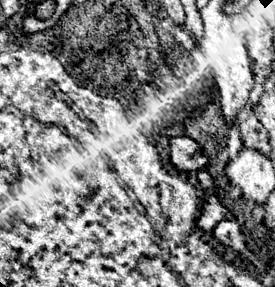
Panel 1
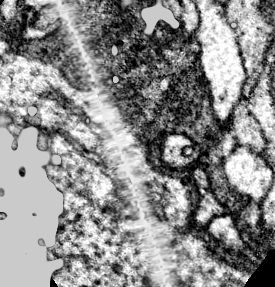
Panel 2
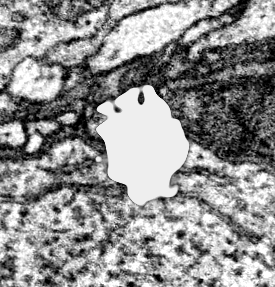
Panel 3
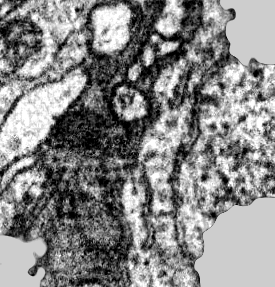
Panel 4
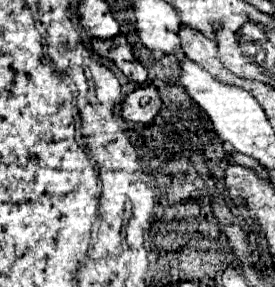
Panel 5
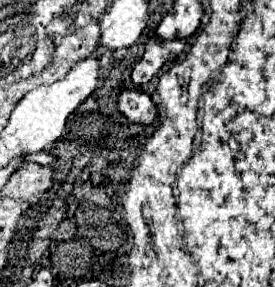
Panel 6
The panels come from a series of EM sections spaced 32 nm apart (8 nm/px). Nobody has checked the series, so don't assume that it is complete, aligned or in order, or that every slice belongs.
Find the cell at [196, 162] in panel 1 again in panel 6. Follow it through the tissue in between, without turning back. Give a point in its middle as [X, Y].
[136, 106]

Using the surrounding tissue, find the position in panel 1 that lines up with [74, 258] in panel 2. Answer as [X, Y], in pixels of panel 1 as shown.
[72, 247]

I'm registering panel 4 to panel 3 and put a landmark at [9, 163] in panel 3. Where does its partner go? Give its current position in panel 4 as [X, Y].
[192, 27]

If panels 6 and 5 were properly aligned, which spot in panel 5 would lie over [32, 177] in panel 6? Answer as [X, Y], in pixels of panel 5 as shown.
[242, 177]

